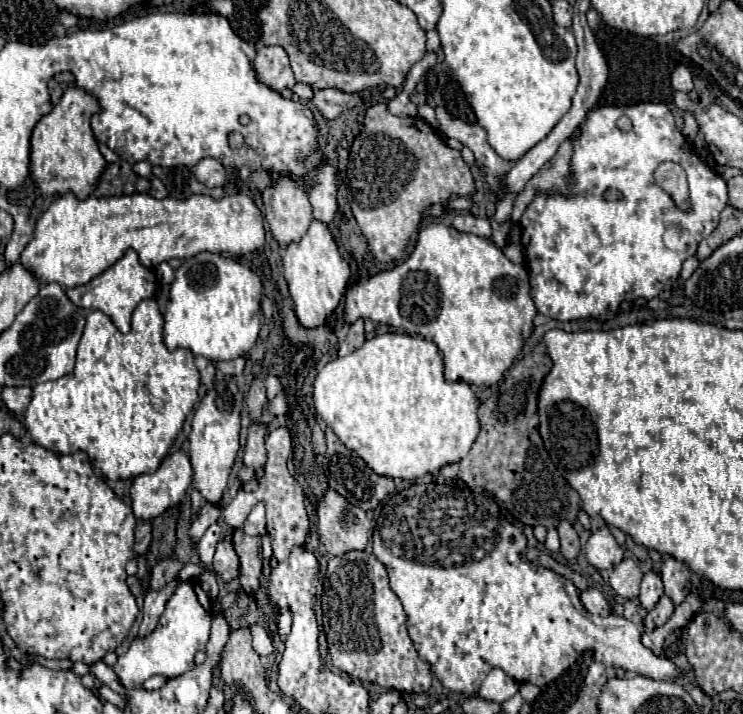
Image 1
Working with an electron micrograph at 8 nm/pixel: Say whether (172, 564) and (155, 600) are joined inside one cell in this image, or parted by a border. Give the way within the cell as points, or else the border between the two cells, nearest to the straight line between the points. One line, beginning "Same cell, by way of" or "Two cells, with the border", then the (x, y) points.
Two cells, with the border (151, 589), (161, 590), (162, 587), (166, 586), (166, 583), (169, 583), (172, 579), (174, 579), (174, 577), (177, 577)

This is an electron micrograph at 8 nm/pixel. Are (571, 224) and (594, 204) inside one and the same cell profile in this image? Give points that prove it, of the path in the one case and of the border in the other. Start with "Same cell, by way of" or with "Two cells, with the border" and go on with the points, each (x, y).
Same cell, by way of (577, 211)

